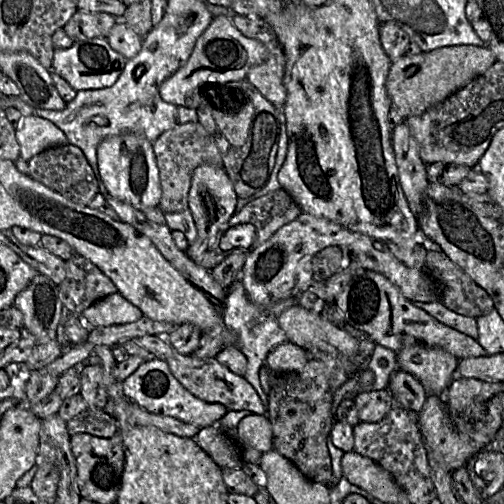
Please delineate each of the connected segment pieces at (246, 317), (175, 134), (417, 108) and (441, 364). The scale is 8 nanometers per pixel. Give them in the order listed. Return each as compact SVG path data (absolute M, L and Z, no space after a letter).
M240 280L235 281L227 291L227 297L223 303L223 320L226 327L237 335L235 346L247 358L247 369L243 377L257 391L267 413L268 395L264 393L261 387L259 370L266 364L266 357L271 349L281 343L290 342L286 333L280 327L278 318L286 309L297 304L297 301L295 297L290 297L267 306L257 305L250 300Z
M197 122L178 124L162 133L154 142L153 149L159 169L162 195L158 207L164 214L188 209L188 193L194 170L201 165L223 167L222 156L214 137Z
M452 45L421 51L417 55L404 54L391 62L386 77L386 91L392 106L396 107L404 120L424 113L432 106L484 74L496 61L489 46Z
M411 345L396 354L398 369L412 374L426 390L444 401L444 395L453 378L459 359L444 349Z

